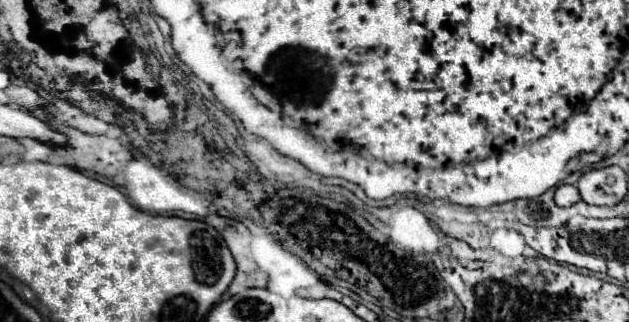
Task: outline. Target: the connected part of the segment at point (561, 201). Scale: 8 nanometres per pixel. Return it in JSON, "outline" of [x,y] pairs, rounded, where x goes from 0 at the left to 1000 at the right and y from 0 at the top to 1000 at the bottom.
{"outline":[[[889,575],[882,587],[882,630],[889,643],[905,643],[905,637],[914,637],[917,624],[924,624],[924,606],[921,606],[917,581],[911,581],[911,575]]]}

